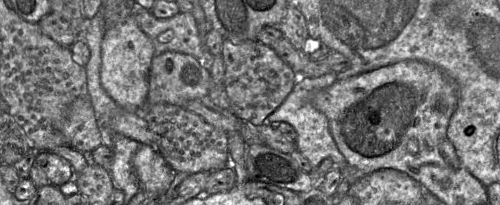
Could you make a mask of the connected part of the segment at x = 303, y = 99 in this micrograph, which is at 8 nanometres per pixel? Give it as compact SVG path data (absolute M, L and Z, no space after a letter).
M330 72L320 77L306 77L303 73L296 73L296 83L283 103L273 111L266 119L266 124L285 122L290 124L296 131L296 148L309 161L313 169L324 159L330 159L333 166L341 169L345 165L344 156L339 151L329 130L329 122L326 116L312 105L313 95L316 91L327 88L337 81L336 72Z

